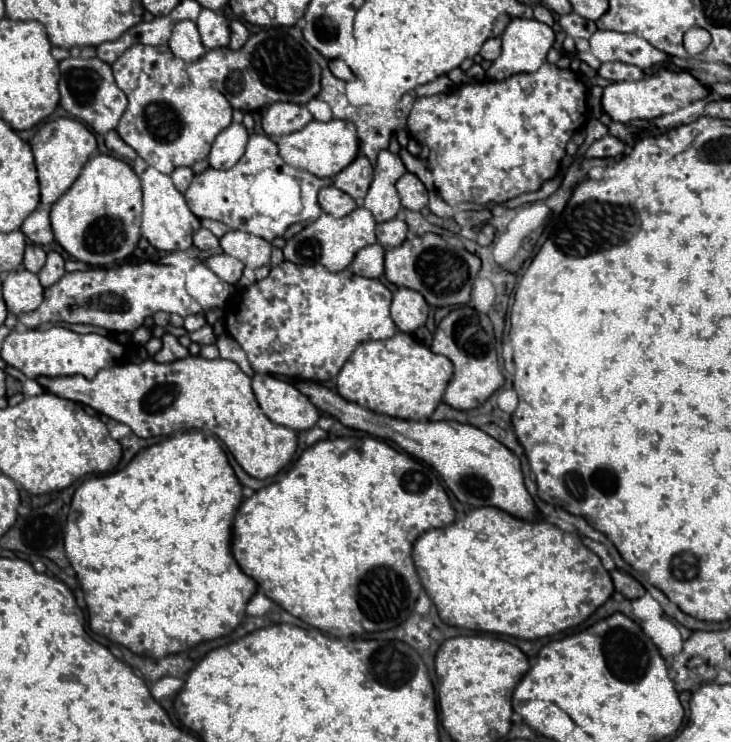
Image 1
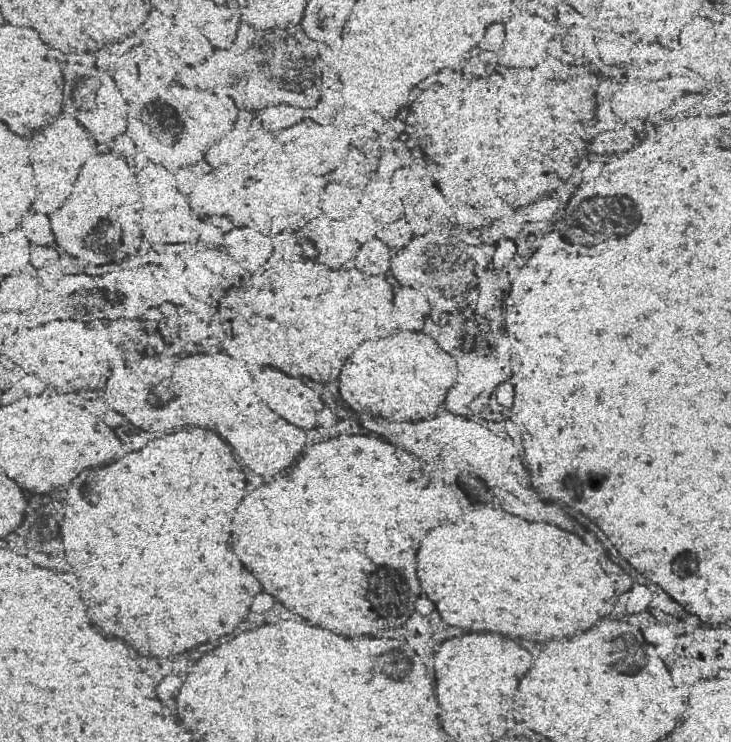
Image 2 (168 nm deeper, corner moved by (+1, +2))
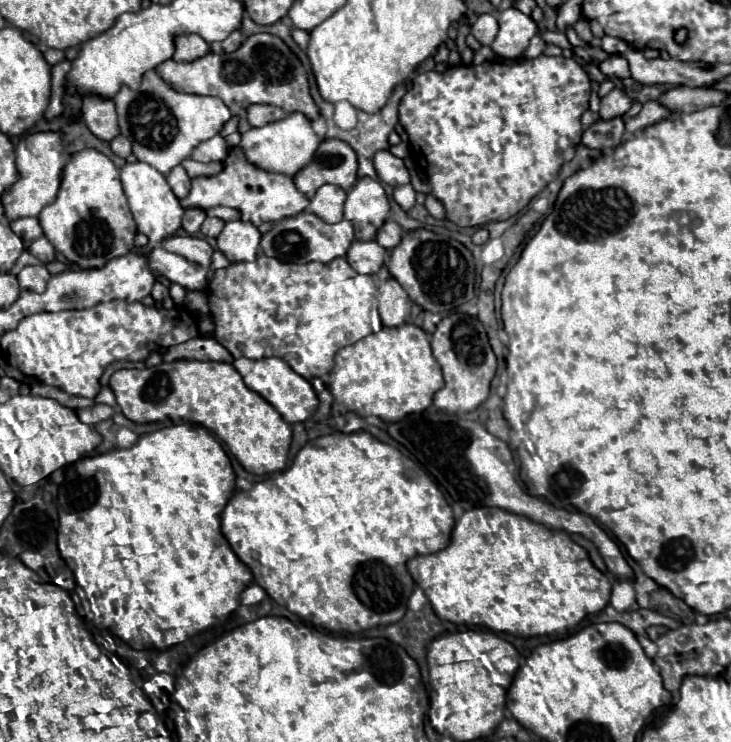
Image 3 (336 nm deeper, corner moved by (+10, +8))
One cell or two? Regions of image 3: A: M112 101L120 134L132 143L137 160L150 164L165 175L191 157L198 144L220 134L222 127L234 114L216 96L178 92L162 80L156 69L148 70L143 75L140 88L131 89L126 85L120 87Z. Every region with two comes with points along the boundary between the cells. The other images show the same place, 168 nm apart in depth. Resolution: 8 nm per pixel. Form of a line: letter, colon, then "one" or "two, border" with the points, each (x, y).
A: one

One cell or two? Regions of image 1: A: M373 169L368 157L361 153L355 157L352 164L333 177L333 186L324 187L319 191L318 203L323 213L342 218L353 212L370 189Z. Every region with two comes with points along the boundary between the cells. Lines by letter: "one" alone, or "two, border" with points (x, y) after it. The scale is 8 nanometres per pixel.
A: two, border (333, 186), (338, 187), (359, 202)

